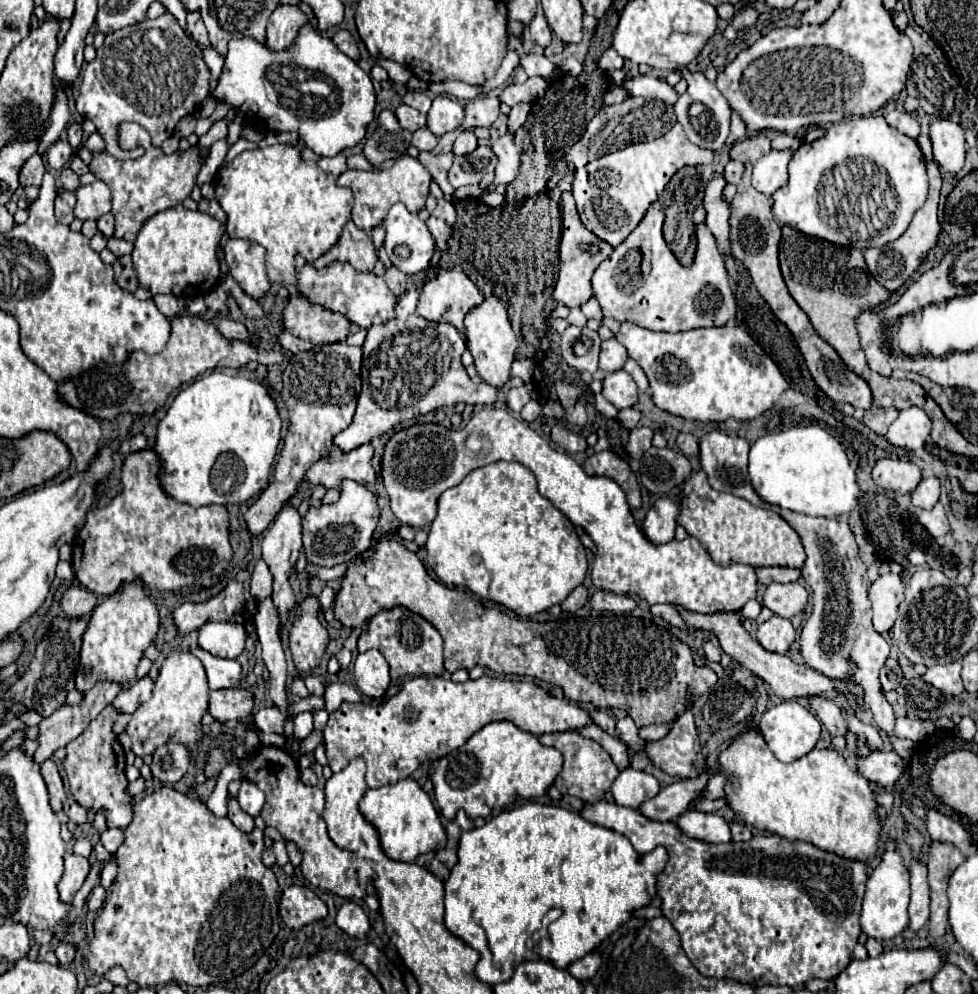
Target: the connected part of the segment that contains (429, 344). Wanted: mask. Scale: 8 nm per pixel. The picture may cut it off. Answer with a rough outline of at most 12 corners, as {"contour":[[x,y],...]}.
{"contour":[[419,287],[367,329],[351,451],[431,411],[495,405],[465,339],[417,315]]}

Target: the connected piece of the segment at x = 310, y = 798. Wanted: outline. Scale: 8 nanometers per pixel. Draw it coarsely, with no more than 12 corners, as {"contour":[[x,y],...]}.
{"contour":[[283,749],[243,759],[265,825],[297,843],[303,877],[363,899],[375,863],[329,839],[325,795]]}

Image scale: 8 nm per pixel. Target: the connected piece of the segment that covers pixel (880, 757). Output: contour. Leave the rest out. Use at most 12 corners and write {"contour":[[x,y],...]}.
{"contour":[[871,751],[853,757],[869,783],[893,785],[905,771],[897,753]]}

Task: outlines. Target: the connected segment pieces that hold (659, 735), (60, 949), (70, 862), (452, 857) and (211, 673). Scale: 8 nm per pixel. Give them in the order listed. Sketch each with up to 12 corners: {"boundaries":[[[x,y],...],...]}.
{"boundaries":[[[647,725],[639,729],[639,737],[649,745],[663,739],[671,727]],[[61,941],[55,949],[61,967],[69,967],[75,947]],[[75,853],[65,855],[65,875],[57,885],[61,899],[73,901],[91,863]],[[449,835],[447,847],[437,859],[449,869],[457,863],[457,835]],[[191,651],[205,667],[209,689],[241,681],[241,665],[203,651]]]}

